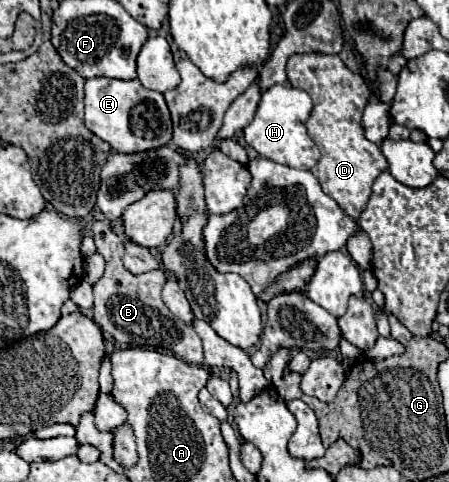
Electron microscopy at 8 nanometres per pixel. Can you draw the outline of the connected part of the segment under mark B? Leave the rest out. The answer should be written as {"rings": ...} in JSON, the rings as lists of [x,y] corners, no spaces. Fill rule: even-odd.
{"rings":[[[95,221],[91,225],[93,239],[97,245],[97,253],[105,259],[105,273],[103,277],[93,285],[95,295],[95,307],[93,317],[103,331],[107,331],[117,343],[127,343],[119,347],[153,347],[153,349],[167,349],[173,351],[177,357],[181,357],[187,363],[201,365],[213,375],[213,369],[203,359],[201,339],[195,335],[193,327],[183,323],[177,315],[171,315],[171,311],[161,301],[161,289],[165,285],[165,273],[163,271],[149,271],[143,275],[131,275],[121,261],[123,255],[123,239],[113,233],[109,221]]]}

